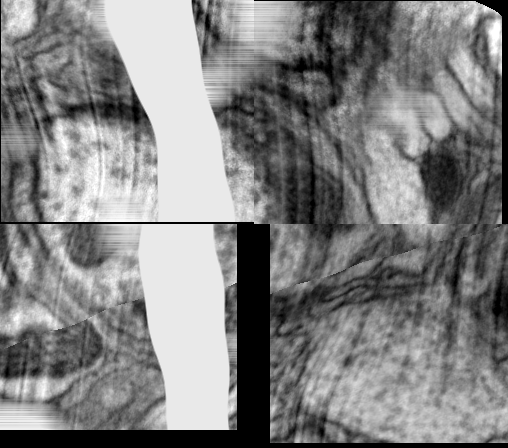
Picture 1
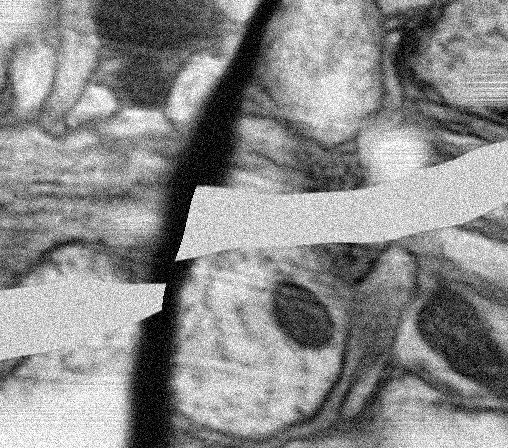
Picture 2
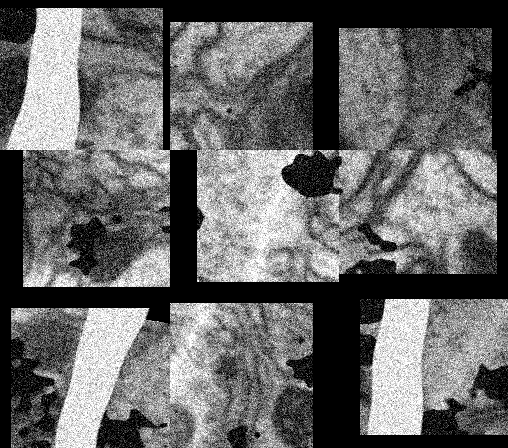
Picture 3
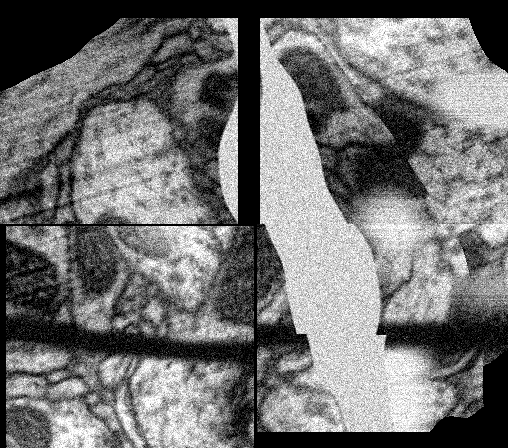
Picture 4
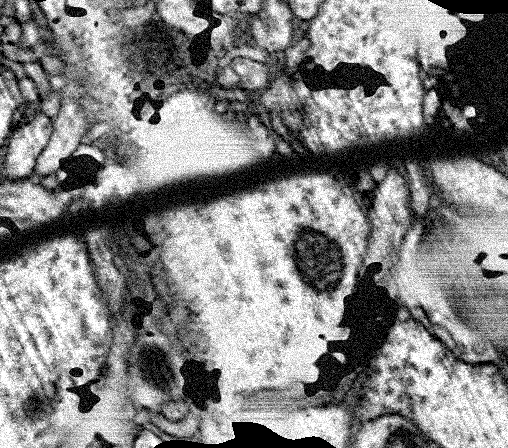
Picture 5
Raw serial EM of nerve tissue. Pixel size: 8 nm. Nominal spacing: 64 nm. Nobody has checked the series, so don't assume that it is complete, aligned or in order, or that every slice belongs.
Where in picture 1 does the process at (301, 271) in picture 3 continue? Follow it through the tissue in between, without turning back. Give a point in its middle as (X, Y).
(283, 391)

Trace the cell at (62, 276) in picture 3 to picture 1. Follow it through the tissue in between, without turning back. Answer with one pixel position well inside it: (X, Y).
(435, 122)

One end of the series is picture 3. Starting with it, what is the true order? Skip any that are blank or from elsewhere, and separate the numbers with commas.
3, 1, 5, 2, 4

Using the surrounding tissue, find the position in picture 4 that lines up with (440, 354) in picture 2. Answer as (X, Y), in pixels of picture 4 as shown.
(23, 251)

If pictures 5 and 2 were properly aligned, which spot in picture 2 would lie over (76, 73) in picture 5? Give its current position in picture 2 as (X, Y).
(75, 4)

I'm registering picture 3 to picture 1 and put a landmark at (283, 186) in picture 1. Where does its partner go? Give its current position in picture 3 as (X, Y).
(2, 117)

